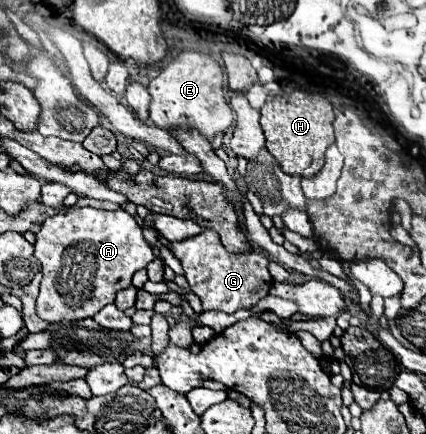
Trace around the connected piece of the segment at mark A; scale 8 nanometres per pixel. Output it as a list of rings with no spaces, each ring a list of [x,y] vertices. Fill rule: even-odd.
[[[93,207],[67,209],[67,211],[55,213],[53,217],[47,217],[41,231],[37,233],[35,257],[43,265],[41,293],[37,297],[35,311],[47,323],[79,321],[85,317],[93,317],[99,309],[115,301],[117,291],[127,289],[131,285],[131,277],[135,271],[147,267],[147,263],[155,259],[153,249],[143,239],[141,227],[127,211],[123,209],[103,211],[103,209],[93,209]]]

